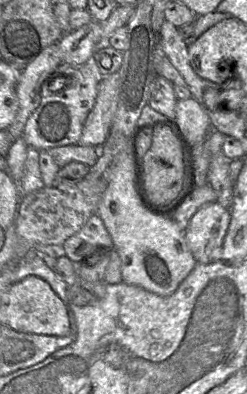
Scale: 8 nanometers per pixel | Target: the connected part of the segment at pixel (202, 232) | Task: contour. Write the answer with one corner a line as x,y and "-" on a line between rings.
217,201
202,206
192,216
185,237
197,262
209,263
218,256
230,221
231,212

